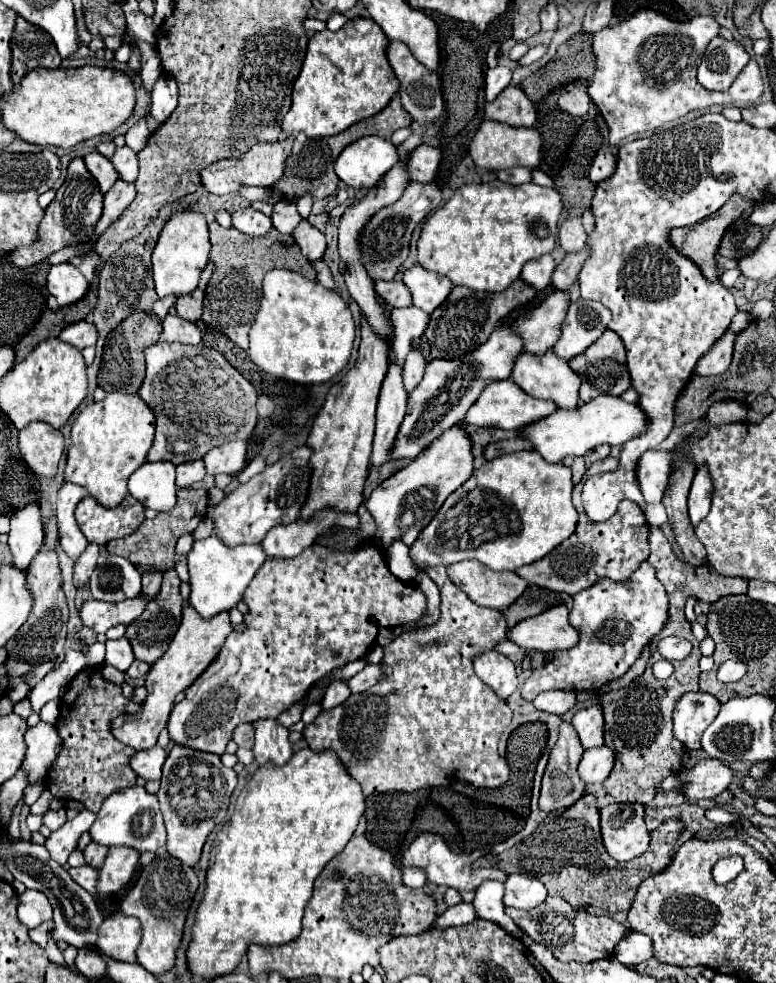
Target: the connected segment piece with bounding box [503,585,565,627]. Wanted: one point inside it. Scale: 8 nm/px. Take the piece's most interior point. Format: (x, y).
(535, 600)

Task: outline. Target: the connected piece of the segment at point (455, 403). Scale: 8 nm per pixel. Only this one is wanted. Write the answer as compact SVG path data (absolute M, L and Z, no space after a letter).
M497 327L493 335L477 351L471 351L465 359L431 359L425 367L425 377L419 387L409 395L407 415L401 423L395 447L391 451L393 459L415 459L421 449L425 449L435 437L445 429L463 421L469 407L479 399L483 387L497 379L511 377L515 359L523 353L523 339L511 327Z

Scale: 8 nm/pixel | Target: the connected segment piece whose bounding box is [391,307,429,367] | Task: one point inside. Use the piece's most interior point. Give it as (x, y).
(409, 322)

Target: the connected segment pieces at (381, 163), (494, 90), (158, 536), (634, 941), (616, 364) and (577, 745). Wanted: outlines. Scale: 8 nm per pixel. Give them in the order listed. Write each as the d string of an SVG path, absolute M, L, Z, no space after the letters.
M361 137L335 161L337 177L355 189L373 187L397 163L397 149L381 137Z
M497 65L495 69L489 69L487 71L487 77L485 77L485 97L487 101L493 101L497 99L497 95L511 83L511 69L503 67L503 65Z
M189 487L179 489L177 493L177 505L167 513L157 513L155 519L147 519L133 535L125 539L113 539L107 543L107 551L119 557L125 557L137 565L139 571L143 571L147 565L157 565L157 571L165 571L175 565L175 543L181 535L191 533L207 513L207 491L201 487Z
M631 931L627 937L623 937L617 943L615 957L625 965L635 967L635 965L639 965L639 963L653 957L653 943L651 943L651 939L647 935Z
M609 329L585 353L581 353L577 359L571 359L569 367L581 377L579 397L583 401L591 401L597 395L621 395L623 391L627 391L631 387L631 377L627 371L623 341Z
M563 721L559 725L559 739L557 739L555 747L551 749L549 763L547 763L547 769L543 775L543 787L541 787L541 797L539 797L539 807L543 811L557 811L557 809L571 807L583 795L585 783L579 779L579 773L577 773L581 755L583 755L583 747L581 747L581 741L577 739L577 733L573 731L573 725Z

